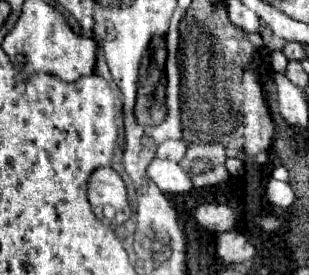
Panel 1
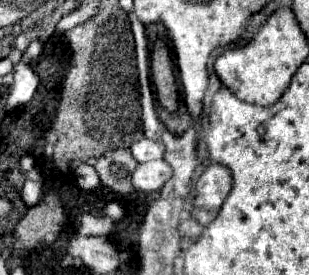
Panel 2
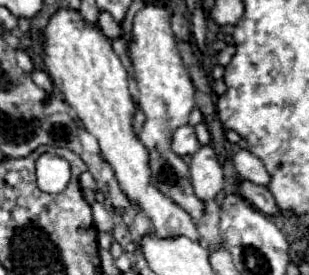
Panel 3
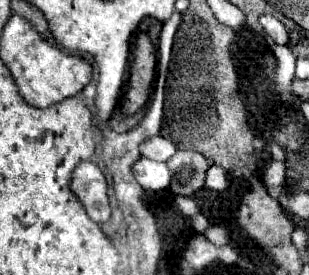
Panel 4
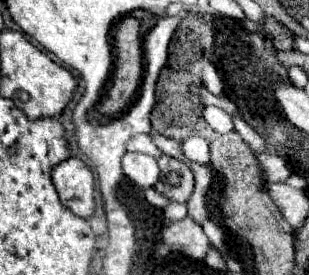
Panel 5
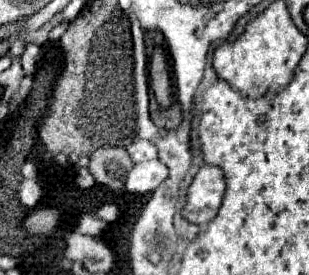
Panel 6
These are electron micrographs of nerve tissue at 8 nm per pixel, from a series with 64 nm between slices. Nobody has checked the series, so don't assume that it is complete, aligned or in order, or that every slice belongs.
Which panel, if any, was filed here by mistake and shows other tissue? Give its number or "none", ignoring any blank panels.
3

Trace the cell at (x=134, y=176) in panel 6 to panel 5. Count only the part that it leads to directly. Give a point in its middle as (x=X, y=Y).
(x=142, y=170)

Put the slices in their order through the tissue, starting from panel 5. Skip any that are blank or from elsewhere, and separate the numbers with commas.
5, 4, 2, 6, 1

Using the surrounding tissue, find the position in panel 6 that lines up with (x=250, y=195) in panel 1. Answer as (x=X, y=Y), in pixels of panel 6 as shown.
(x=58, y=195)

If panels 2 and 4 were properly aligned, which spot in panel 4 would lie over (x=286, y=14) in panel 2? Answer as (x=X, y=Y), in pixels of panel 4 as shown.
(x=22, y=14)

